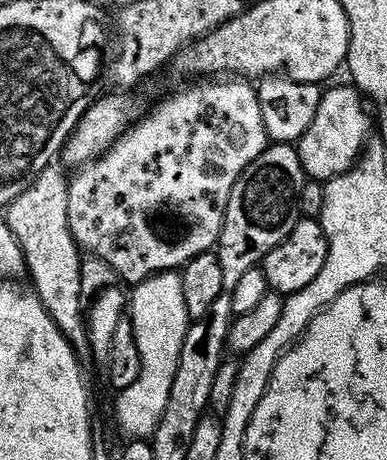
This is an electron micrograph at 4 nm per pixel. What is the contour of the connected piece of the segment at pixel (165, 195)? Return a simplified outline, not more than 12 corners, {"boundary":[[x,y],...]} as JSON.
{"boundary":[[200,80],[68,187],[123,281],[219,243],[270,145],[251,81]]}

